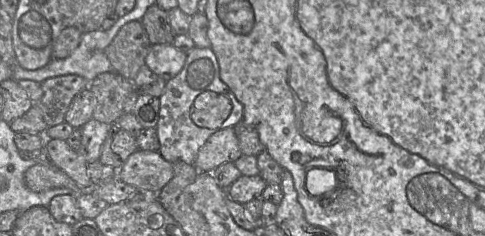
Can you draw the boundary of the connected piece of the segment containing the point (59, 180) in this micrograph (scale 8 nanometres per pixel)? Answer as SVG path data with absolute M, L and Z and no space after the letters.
M38 163L28 168L24 174L24 183L34 192L53 188L67 188L74 196L82 192L74 180L51 163Z

